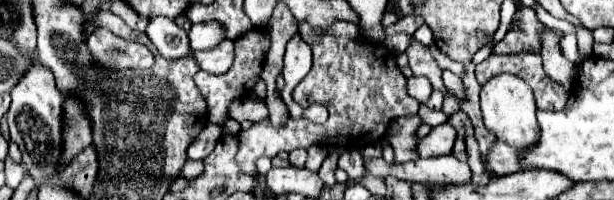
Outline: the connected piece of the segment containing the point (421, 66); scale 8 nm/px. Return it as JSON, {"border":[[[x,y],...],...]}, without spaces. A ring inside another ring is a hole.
{"border":[[[411,40],[411,44],[409,44],[409,48],[407,48],[405,54],[409,58],[409,66],[411,66],[411,70],[413,70],[415,76],[429,78],[429,82],[431,82],[431,86],[435,90],[441,90],[444,95],[451,96],[442,81],[441,68],[437,66],[435,58],[431,56],[431,52],[425,46],[421,46],[417,40]]]}

